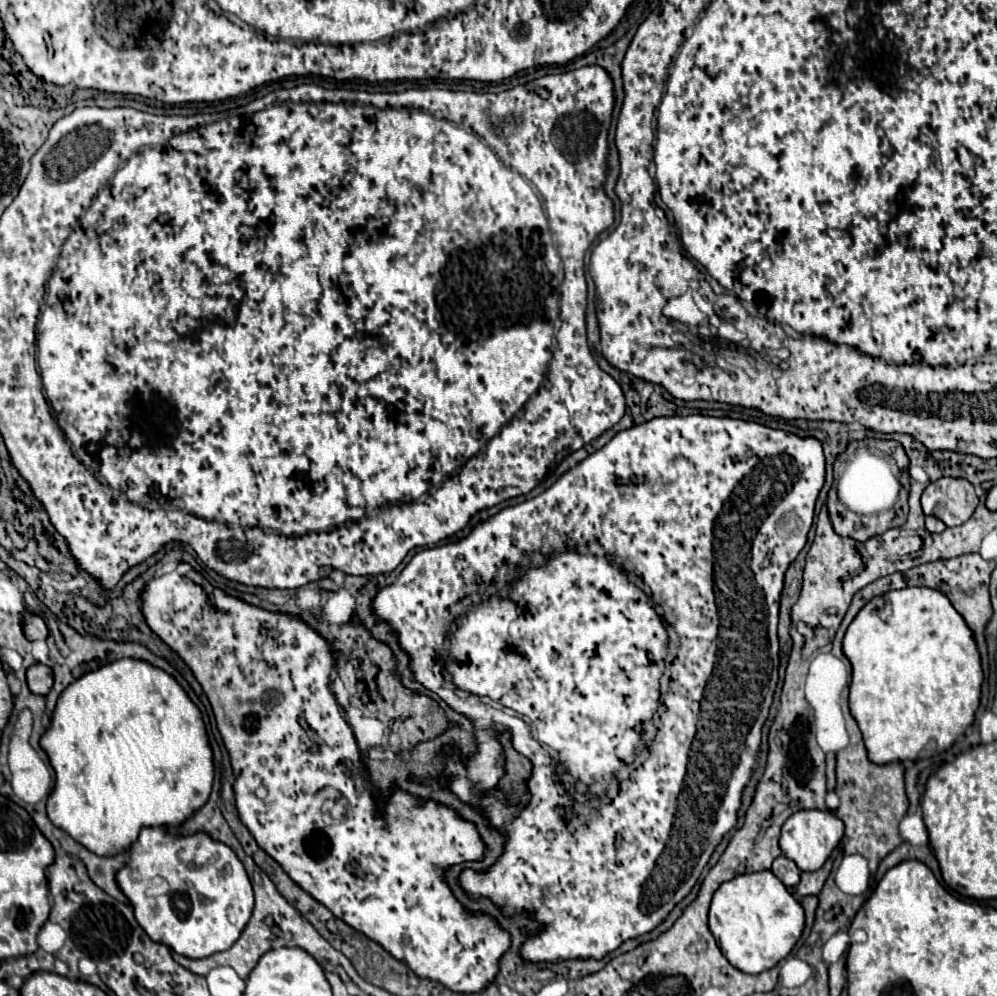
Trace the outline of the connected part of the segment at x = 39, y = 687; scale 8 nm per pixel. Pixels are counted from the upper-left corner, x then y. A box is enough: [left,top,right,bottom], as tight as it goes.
[26,663,52,695]

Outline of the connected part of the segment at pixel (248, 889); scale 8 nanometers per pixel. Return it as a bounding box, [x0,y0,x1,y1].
[116,827,254,959]

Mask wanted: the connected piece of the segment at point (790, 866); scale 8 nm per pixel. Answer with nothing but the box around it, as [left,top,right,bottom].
[772,855,800,887]

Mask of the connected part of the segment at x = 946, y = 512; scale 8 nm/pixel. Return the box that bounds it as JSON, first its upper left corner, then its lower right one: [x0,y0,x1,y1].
[922,477,978,527]

